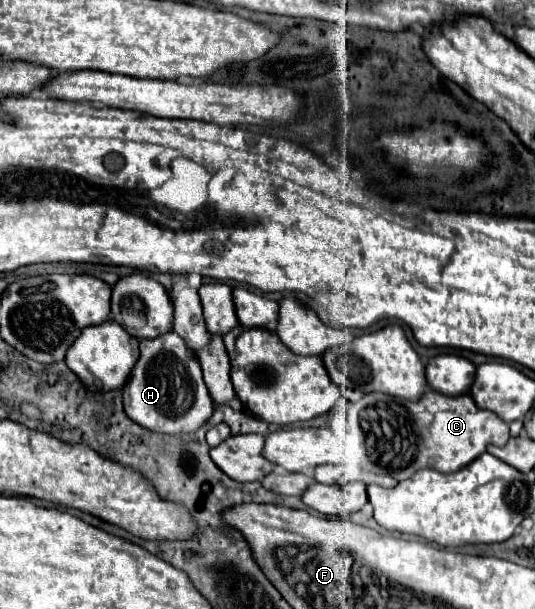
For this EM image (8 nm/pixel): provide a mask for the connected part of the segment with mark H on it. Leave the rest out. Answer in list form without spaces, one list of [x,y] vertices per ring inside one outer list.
[[[163,333],[155,339],[139,341],[141,357],[133,367],[125,387],[123,403],[129,419],[157,433],[191,433],[197,431],[213,413],[213,399],[203,381],[201,365],[195,353],[175,333]]]

